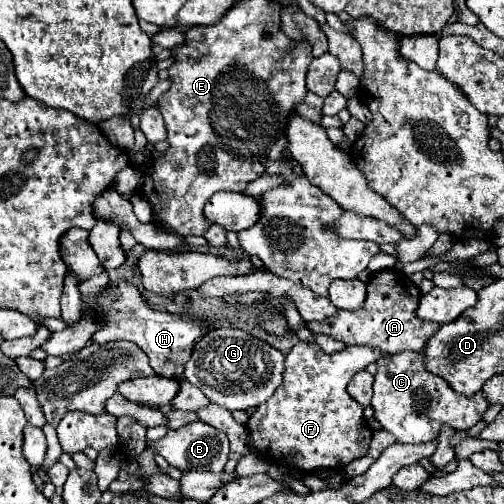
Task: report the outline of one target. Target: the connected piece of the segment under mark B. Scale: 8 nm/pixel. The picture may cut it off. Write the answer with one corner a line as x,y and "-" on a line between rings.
192,422
180,430
168,430
164,438
152,444
154,452
164,456
170,466
178,468
180,472
214,472
220,474
224,470
224,464
228,460
230,444
224,432
204,424
204,422

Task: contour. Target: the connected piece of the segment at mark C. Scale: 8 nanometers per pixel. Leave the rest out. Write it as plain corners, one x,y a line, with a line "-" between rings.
400,352
386,354
376,362
378,370
374,374
374,396
372,408
374,416
380,420
384,430
396,436
402,444
422,444
430,442
440,434
442,426
450,426
454,430
472,428
472,420
480,420
488,408
488,400
484,392
476,392
474,396
462,396
454,392
444,378
438,378
426,370
422,352

